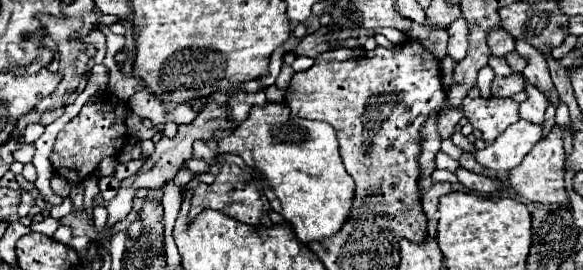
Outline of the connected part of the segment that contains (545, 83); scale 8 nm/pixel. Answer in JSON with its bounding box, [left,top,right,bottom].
[516,40,560,106]

